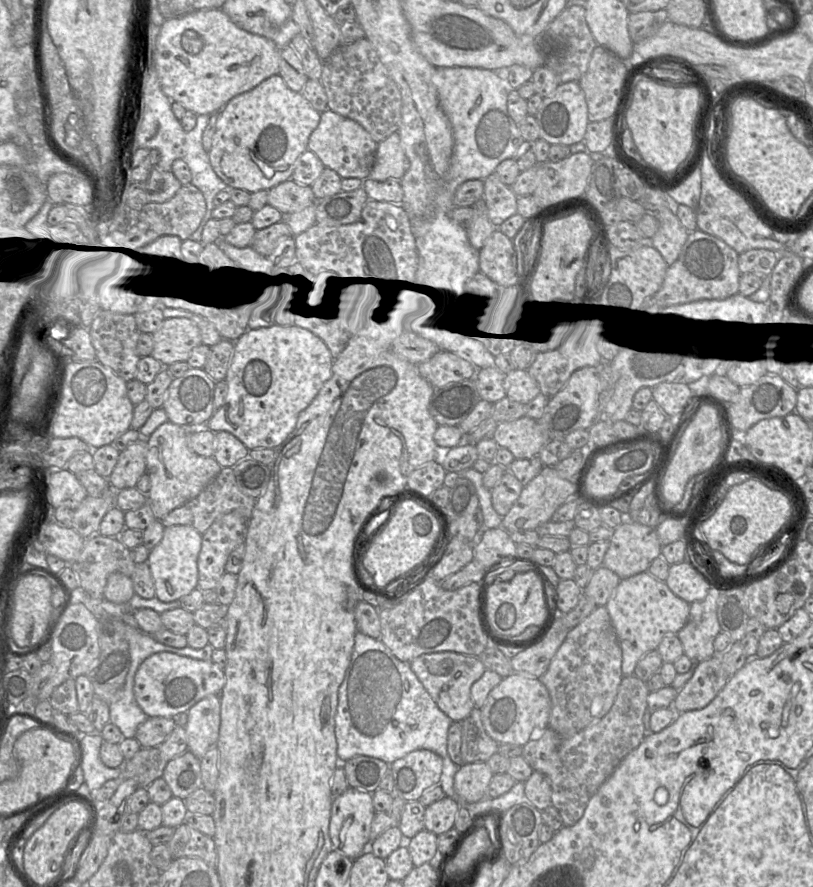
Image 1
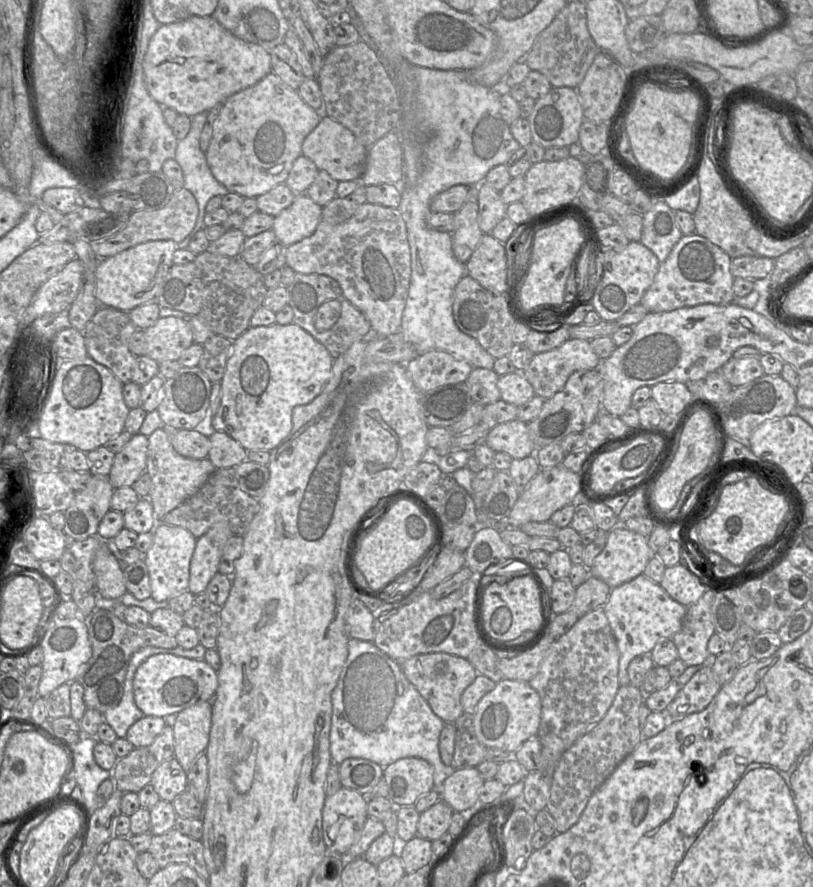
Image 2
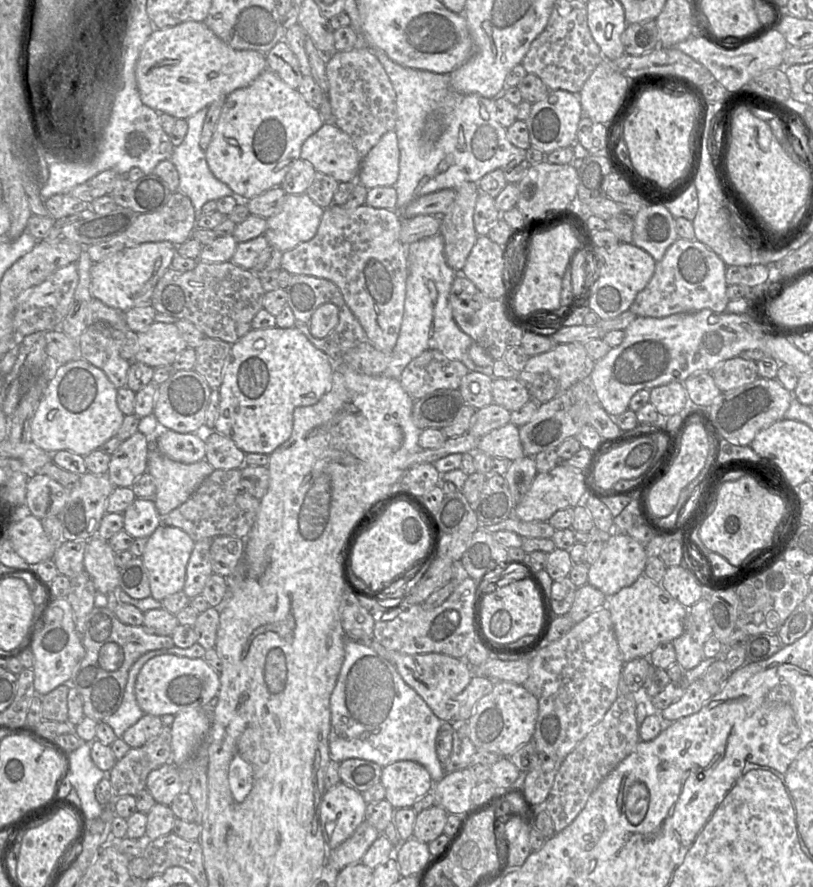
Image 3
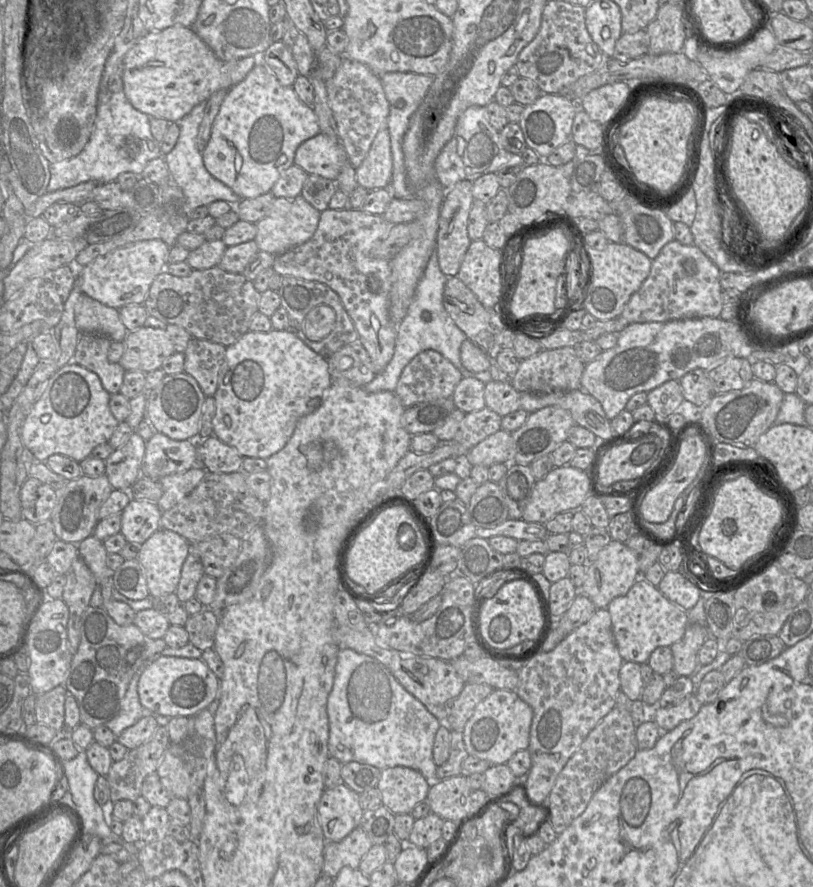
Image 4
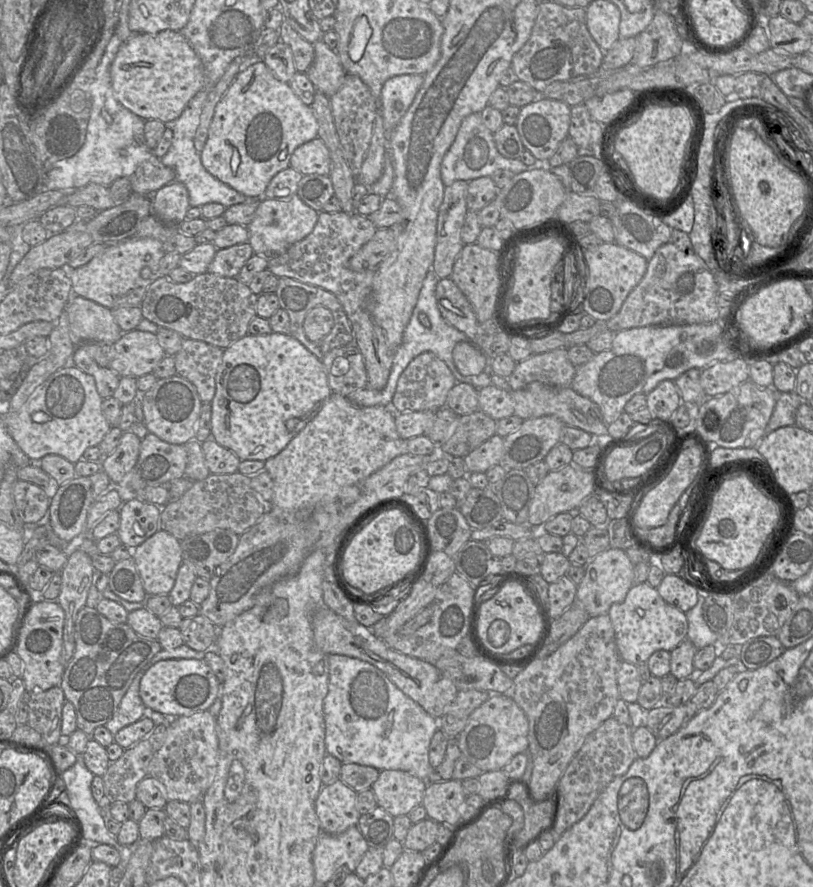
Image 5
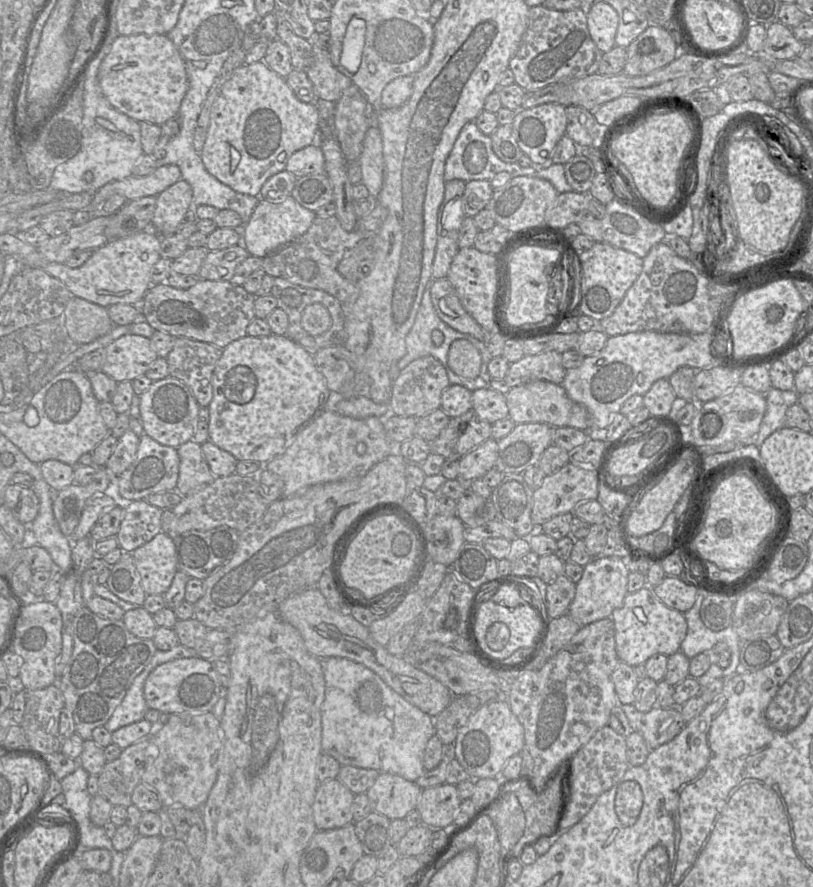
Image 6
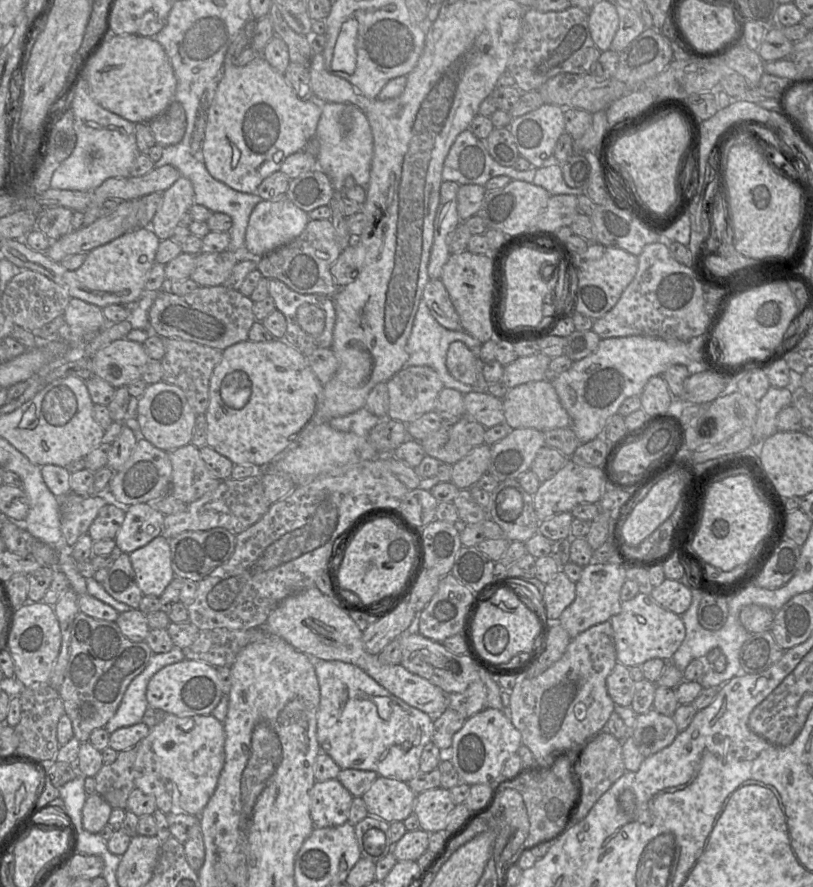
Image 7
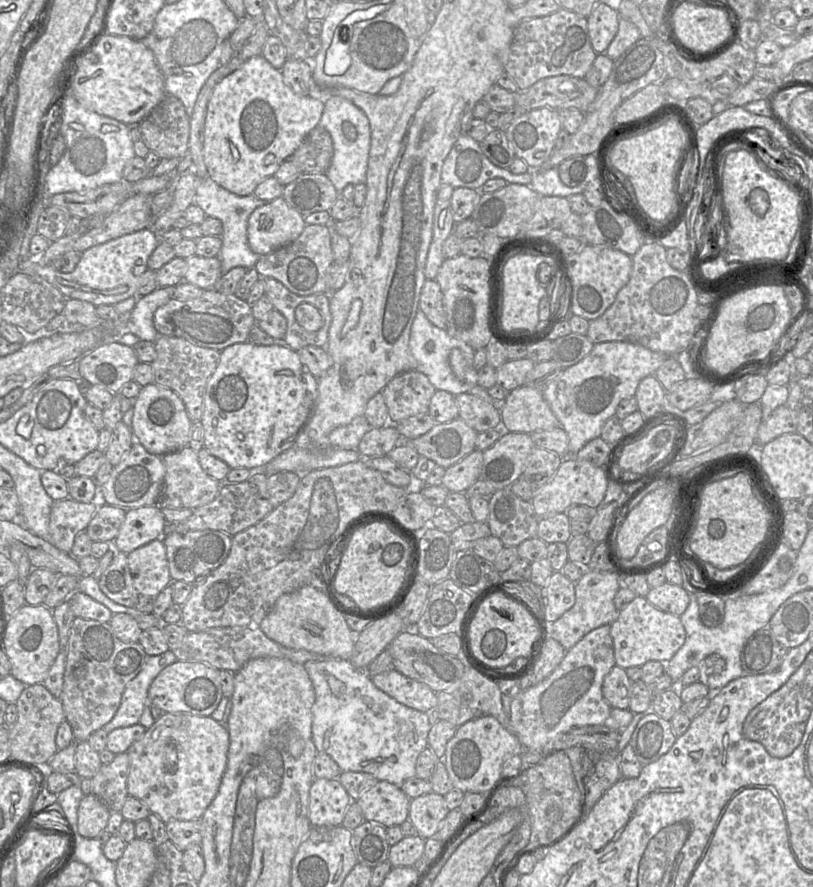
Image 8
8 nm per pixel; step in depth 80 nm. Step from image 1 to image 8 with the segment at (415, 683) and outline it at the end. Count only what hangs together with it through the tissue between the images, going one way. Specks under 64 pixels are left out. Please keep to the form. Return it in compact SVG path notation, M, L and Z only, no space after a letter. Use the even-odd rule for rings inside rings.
M324 658L307 661L303 665L315 691L315 702L312 706L312 739L318 752L329 755L344 772L370 773L378 780L398 786L416 776L417 758L428 747L428 734L432 727L429 713L398 702L380 690L364 669L357 669L349 660Z

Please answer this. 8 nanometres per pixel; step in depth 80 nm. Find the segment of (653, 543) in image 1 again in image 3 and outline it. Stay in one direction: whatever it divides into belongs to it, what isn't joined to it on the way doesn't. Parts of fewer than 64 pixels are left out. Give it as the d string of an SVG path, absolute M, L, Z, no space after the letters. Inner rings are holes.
M612 532L597 560L588 567L588 584L611 597L643 575L646 564L645 546L627 533Z

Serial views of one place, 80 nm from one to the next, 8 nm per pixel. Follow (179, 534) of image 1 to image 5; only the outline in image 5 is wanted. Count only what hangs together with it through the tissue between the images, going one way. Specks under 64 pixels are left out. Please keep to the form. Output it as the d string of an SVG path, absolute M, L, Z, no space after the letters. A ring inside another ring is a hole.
M161 529L134 551L134 563L148 596L168 595L182 562L180 542Z

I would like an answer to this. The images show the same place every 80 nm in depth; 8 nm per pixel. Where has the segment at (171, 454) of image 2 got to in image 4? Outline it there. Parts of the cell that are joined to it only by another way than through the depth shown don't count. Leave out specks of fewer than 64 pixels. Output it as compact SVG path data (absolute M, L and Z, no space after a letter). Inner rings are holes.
M195 466L183 473L160 478L163 494L157 505L161 512L163 513L178 504L197 487L206 474L207 471L203 466Z

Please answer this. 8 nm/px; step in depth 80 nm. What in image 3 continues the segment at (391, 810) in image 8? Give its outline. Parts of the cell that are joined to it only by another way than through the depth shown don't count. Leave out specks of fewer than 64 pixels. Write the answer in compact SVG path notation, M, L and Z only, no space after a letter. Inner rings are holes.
M407 760L397 761L383 767L380 782L386 790L385 799L395 809L412 807L416 800L432 791L434 783L423 765Z

